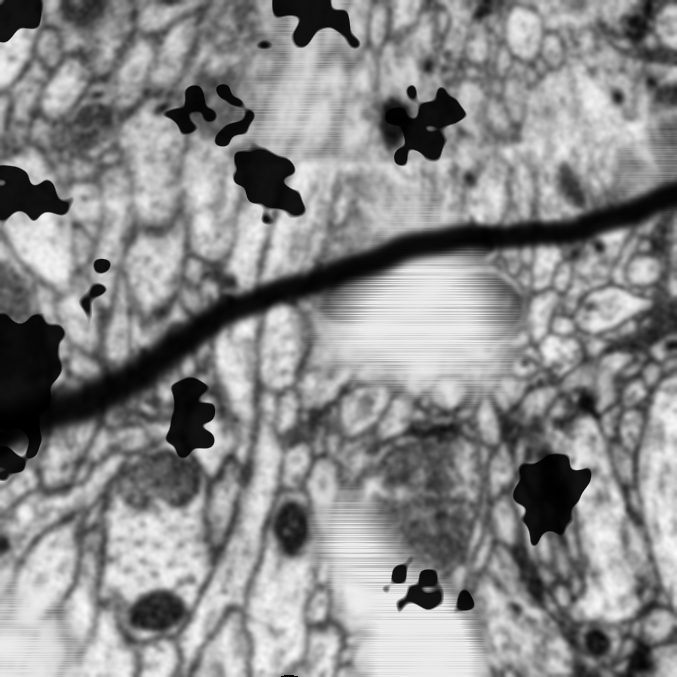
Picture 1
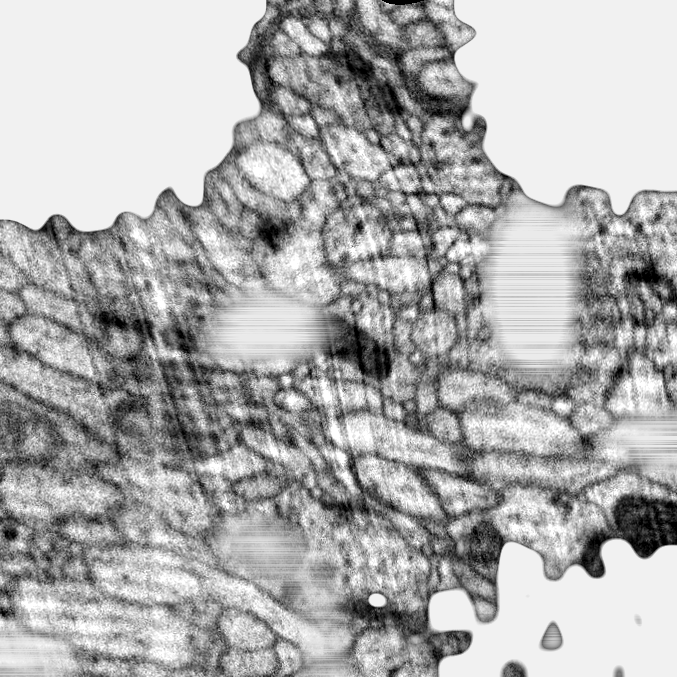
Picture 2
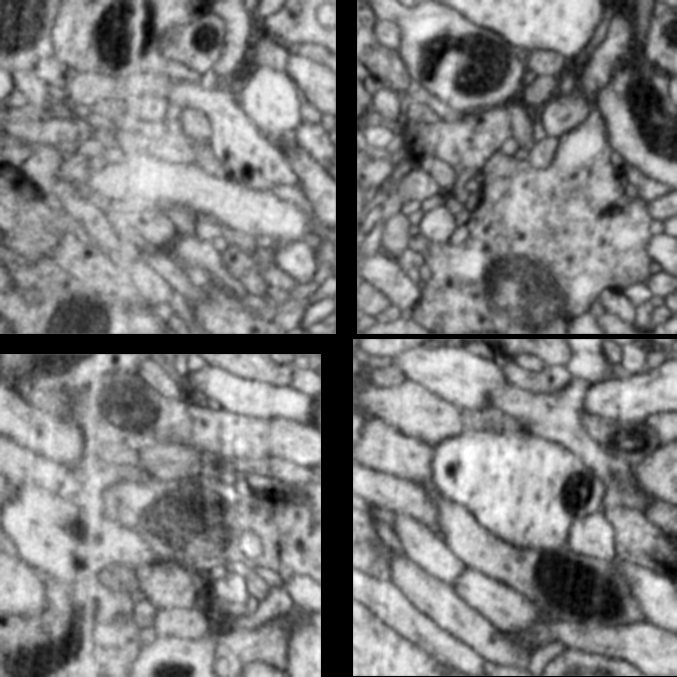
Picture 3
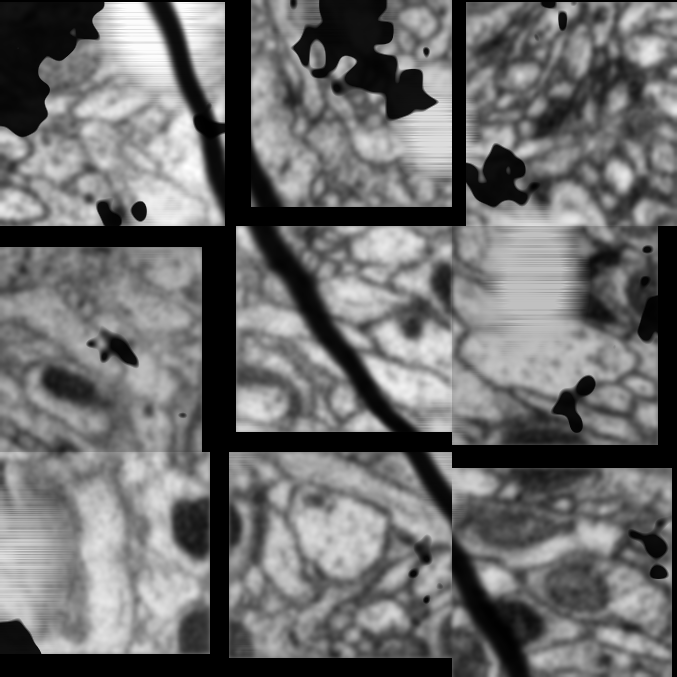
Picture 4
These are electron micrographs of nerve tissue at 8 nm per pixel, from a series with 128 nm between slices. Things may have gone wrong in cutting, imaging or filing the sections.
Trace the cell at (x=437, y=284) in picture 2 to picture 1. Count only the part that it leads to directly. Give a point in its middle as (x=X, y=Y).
(x=397, y=423)

